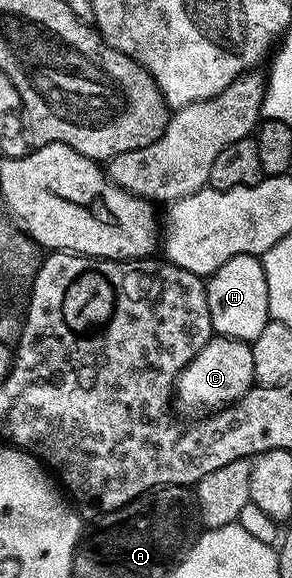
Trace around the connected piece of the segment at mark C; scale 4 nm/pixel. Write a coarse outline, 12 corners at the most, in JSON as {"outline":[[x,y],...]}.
{"outline":[[212,336],[175,379],[197,416],[256,380],[251,343]]}

